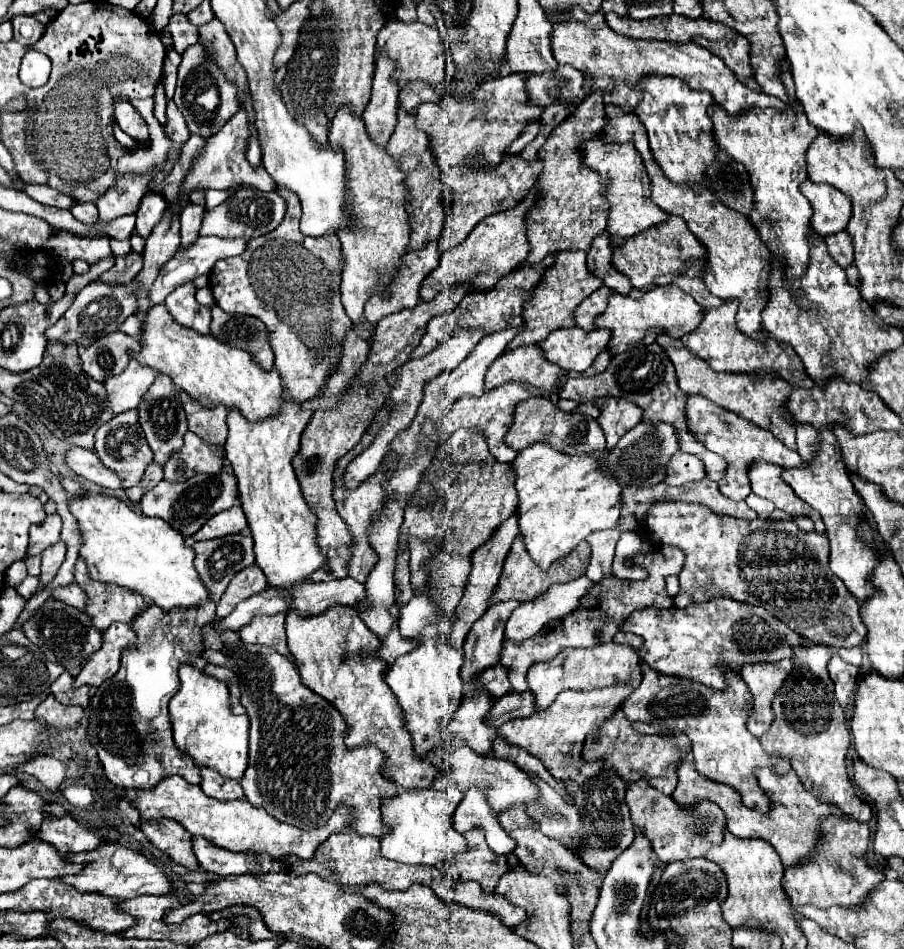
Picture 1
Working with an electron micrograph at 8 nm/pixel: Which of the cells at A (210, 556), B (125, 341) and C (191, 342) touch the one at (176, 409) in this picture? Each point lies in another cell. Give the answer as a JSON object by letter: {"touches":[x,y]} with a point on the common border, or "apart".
{"A":"apart","B":"apart","C":{"touches":[169,378]}}

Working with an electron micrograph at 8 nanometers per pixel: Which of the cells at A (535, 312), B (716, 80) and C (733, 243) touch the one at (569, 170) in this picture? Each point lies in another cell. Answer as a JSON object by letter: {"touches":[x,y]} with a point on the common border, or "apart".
{"A":{"touches":[571,250]},"B":{"touches":[602,95]},"C":{"touches":[608,121]}}

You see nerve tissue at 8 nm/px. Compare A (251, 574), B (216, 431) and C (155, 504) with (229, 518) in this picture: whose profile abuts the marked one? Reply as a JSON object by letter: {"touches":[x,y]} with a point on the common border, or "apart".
{"A":"apart","B":"apart","C":{"touches":[211,517]}}

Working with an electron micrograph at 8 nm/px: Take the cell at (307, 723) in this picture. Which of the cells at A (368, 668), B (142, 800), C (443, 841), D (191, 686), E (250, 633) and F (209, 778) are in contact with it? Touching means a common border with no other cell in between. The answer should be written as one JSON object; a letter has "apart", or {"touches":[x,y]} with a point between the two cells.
{"A":{"touches":[347,724]},"B":{"touches":[297,825]},"C":{"touches":[380,805]},"D":{"touches":[248,746]},"E":{"touches":[264,644]},"F":{"touches":[242,788]}}

